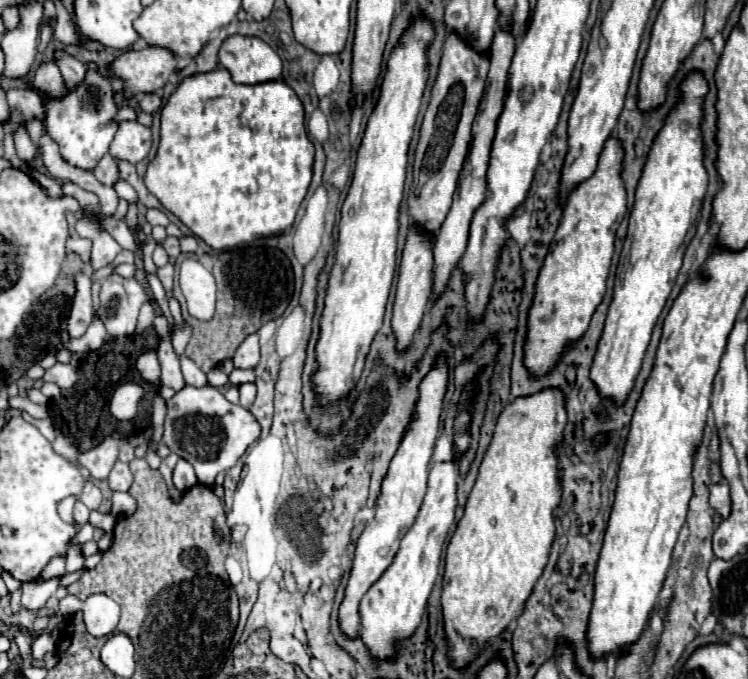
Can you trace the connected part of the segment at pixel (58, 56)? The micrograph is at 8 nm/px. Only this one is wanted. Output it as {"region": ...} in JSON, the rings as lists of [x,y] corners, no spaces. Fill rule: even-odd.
{"region":[[[56,49],[54,51],[54,59],[56,59],[56,65],[60,67],[62,71],[62,77],[64,81],[74,87],[76,83],[80,83],[80,79],[84,79],[84,65],[74,59],[68,51],[62,51],[62,49]]]}

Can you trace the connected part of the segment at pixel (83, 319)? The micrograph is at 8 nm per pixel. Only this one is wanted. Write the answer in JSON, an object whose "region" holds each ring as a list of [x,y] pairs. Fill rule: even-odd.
{"region":[[[78,271],[74,275],[74,283],[76,283],[76,293],[74,293],[74,301],[72,301],[72,309],[68,317],[68,333],[70,337],[80,337],[86,333],[94,315],[90,275],[86,275],[84,271]]]}

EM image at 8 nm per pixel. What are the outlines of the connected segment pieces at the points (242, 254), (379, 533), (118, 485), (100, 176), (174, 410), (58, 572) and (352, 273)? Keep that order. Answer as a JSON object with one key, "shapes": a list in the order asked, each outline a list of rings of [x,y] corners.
{"shapes":[[[[254,241],[248,245],[240,245],[232,251],[224,251],[218,255],[194,255],[206,269],[214,273],[218,279],[220,295],[216,303],[216,313],[210,321],[198,321],[190,317],[184,295],[178,287],[178,275],[174,277],[174,295],[182,305],[182,317],[186,323],[192,325],[192,339],[186,347],[186,355],[204,371],[208,373],[220,361],[232,359],[238,345],[252,333],[256,333],[264,323],[278,319],[294,293],[294,273],[290,267],[288,257],[276,249],[266,245],[264,241]]],[[[438,361],[438,365],[420,383],[420,401],[416,403],[416,419],[412,421],[410,429],[406,431],[406,435],[398,447],[398,453],[394,455],[394,459],[390,463],[388,475],[382,481],[382,495],[378,499],[376,515],[366,525],[366,529],[362,531],[362,535],[356,543],[350,579],[348,579],[340,609],[338,609],[340,629],[342,629],[344,637],[348,637],[348,639],[360,637],[360,613],[358,613],[360,599],[390,567],[390,563],[398,551],[400,539],[412,527],[416,513],[420,511],[422,497],[426,493],[430,457],[434,453],[434,441],[438,435],[438,419],[440,419],[440,411],[442,411],[442,397],[446,391],[446,383],[448,383],[448,371],[446,371],[444,363]]],[[[118,461],[108,477],[108,485],[112,491],[128,491],[132,485],[132,471],[128,469],[126,463]]],[[[104,155],[104,159],[100,159],[100,163],[96,165],[94,177],[102,183],[102,185],[114,185],[120,179],[120,171],[118,171],[118,163],[112,155]]],[[[184,385],[172,399],[166,401],[166,409],[162,433],[164,445],[168,445],[168,449],[178,457],[186,459],[194,467],[198,481],[208,487],[212,487],[216,475],[220,471],[228,471],[260,435],[256,417],[248,409],[226,401],[220,389],[210,385]]],[[[54,557],[54,559],[46,565],[46,569],[42,571],[42,579],[48,581],[48,579],[52,579],[52,577],[62,577],[64,573],[66,573],[64,559],[62,559],[62,557]]],[[[420,17],[414,27],[402,35],[400,45],[394,47],[380,87],[380,99],[368,119],[358,149],[352,185],[340,211],[336,261],[328,277],[324,311],[320,317],[320,337],[316,343],[318,367],[312,373],[312,387],[320,407],[330,407],[334,401],[348,397],[358,385],[372,339],[382,327],[384,307],[396,269],[398,209],[404,193],[408,145],[426,87],[426,45],[432,37],[434,25]]]]}

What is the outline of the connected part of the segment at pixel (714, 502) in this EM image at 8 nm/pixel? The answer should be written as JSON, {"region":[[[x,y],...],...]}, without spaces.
{"region":[[[718,483],[712,485],[710,489],[710,505],[726,519],[732,511],[732,501],[730,501],[730,487],[728,483]]]}

